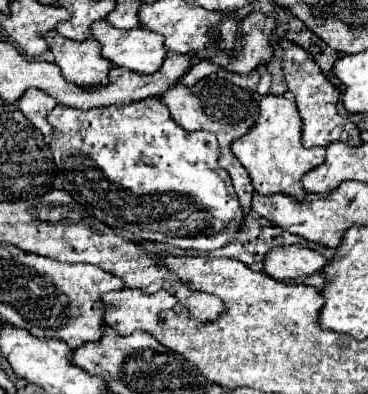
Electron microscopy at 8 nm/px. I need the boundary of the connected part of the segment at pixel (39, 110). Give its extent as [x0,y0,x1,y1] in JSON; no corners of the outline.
[19,89,57,137]

